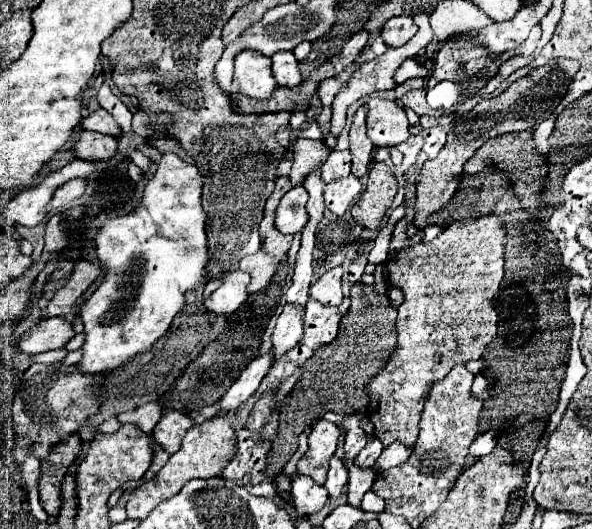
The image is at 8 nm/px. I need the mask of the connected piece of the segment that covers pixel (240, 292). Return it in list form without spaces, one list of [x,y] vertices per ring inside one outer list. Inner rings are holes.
[[[232,271],[220,289],[216,289],[210,297],[202,299],[202,305],[214,315],[228,315],[236,311],[248,297],[246,293],[248,281],[250,281],[248,273]]]

